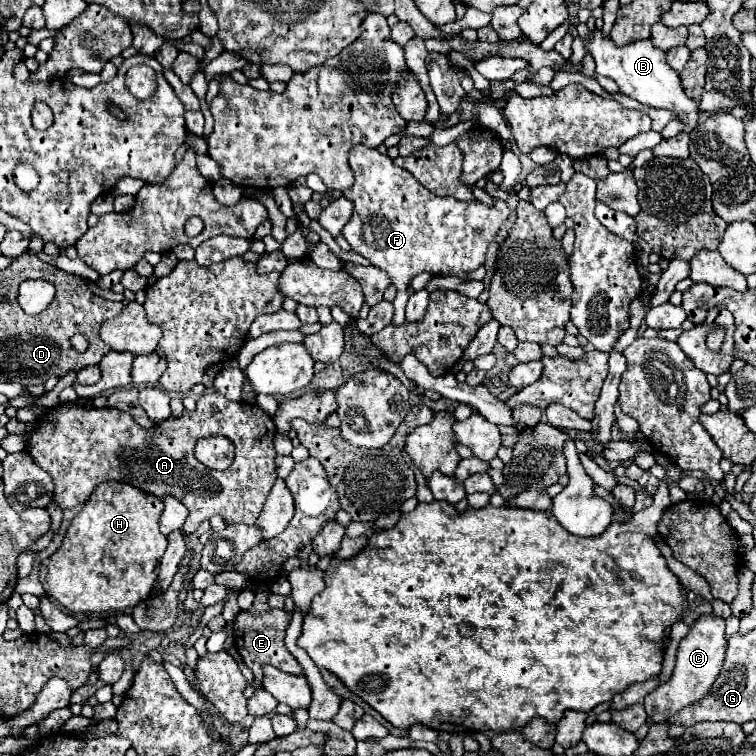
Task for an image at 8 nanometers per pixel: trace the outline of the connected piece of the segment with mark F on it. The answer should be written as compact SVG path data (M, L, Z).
M356 145L350 151L350 167L354 171L354 185L342 191L354 203L354 215L350 223L344 227L342 235L350 243L352 251L366 257L374 267L386 271L397 289L393 301L395 308L392 324L399 326L405 321L405 308L409 299L407 292L412 277L420 273L430 275L454 275L462 281L468 281L468 273L478 269L484 259L488 245L496 239L498 229L506 223L510 215L510 207L506 201L492 197L494 203L486 205L482 201L458 201L454 197L436 197L424 185L420 185L408 171L394 165L394 161L380 153L378 149Z

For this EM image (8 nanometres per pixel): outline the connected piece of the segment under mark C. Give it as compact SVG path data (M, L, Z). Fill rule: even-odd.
M702 615L690 629L690 633L680 641L678 655L676 655L676 667L672 673L672 679L668 683L658 685L652 693L646 695L644 707L648 717L654 713L662 715L676 715L676 711L682 711L684 707L690 707L692 703L698 703L712 687L716 677L720 675L724 653L726 653L726 639L724 639L724 619L714 615Z

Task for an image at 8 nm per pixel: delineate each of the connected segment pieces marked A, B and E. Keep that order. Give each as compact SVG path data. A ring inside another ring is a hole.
M206 393L198 399L198 407L192 413L184 413L180 419L166 419L160 423L154 431L142 429L134 423L134 419L118 409L88 409L80 407L76 403L68 405L56 405L52 407L44 417L38 419L36 431L28 435L26 451L34 457L34 461L46 469L54 479L54 501L62 507L74 507L76 503L82 503L90 497L96 485L116 479L122 483L130 483L142 491L148 491L156 497L164 497L172 493L178 501L182 501L190 513L190 517L184 523L184 533L194 533L198 525L206 519L212 519L214 515L220 515L226 523L244 523L254 525L260 509L264 505L264 499L268 497L278 473L276 473L276 449L274 449L274 435L276 427L272 419L252 403L234 403L224 399L220 393ZM210 435L224 435L228 437L234 447L236 455L232 465L226 471L212 471L206 465L202 465L194 457L194 445L202 437Z
M578 23L576 29L578 35L586 41L586 47L588 47L588 51L592 53L592 57L596 61L596 73L614 79L618 83L618 87L620 87L620 93L624 93L624 95L628 95L628 97L644 103L644 105L674 111L676 119L684 125L684 129L694 129L698 125L698 121L700 121L698 103L684 93L678 71L672 71L672 67L668 67L666 53L656 49L650 43L650 39L634 41L634 43L628 43L624 47L616 47L600 31L596 31L592 35L592 39L588 41L586 23Z
M270 589L258 591L254 605L248 611L240 611L234 619L236 649L242 655L244 663L252 669L254 687L258 687L258 689L262 687L262 667L264 665L272 665L272 667L276 667L280 671L286 671L286 673L304 675L300 663L296 661L296 657L284 645L284 633L286 633L286 627L290 623L290 613L286 613L284 609L272 609L268 605L268 595L270 595Z

